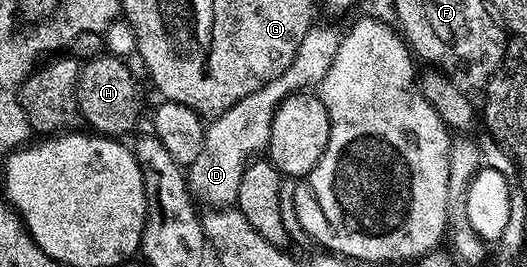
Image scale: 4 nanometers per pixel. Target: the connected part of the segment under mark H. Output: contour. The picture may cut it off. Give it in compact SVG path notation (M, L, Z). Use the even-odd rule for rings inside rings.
M108 52L85 59L79 67L77 78L77 104L81 119L99 135L112 138L124 136L130 131L138 116L136 84L129 68L121 57Z

